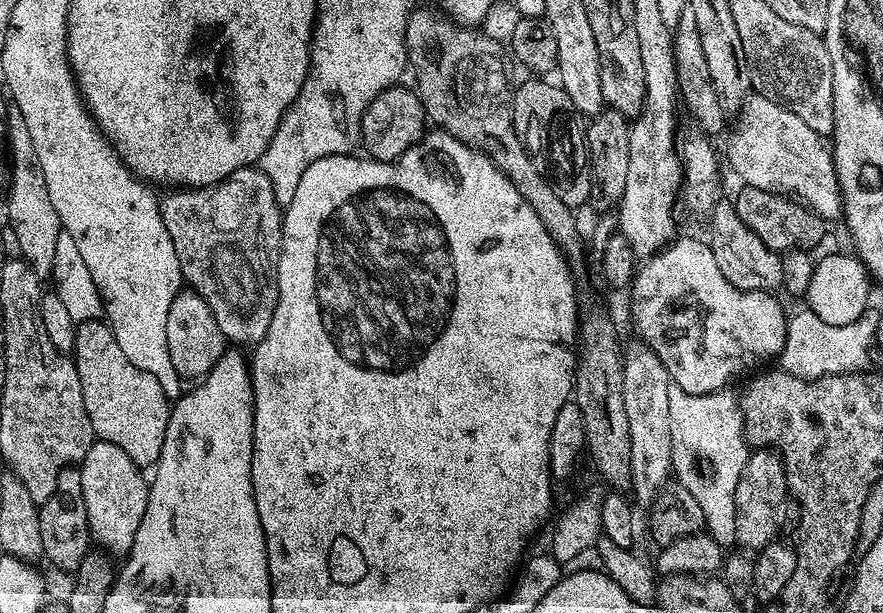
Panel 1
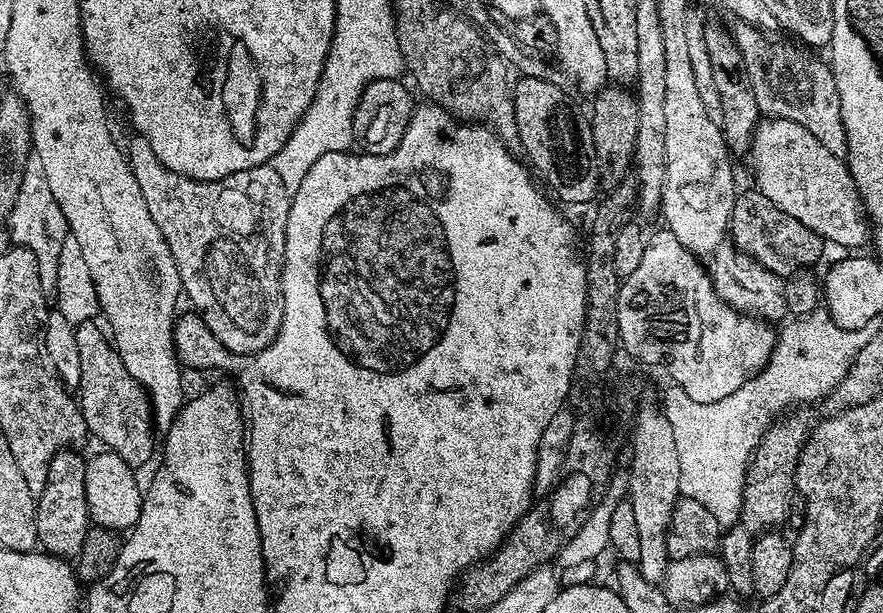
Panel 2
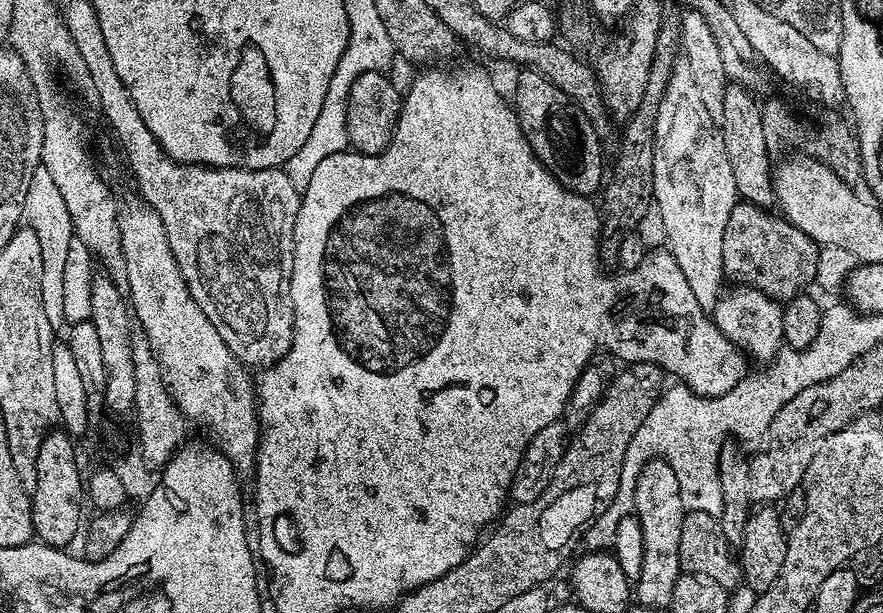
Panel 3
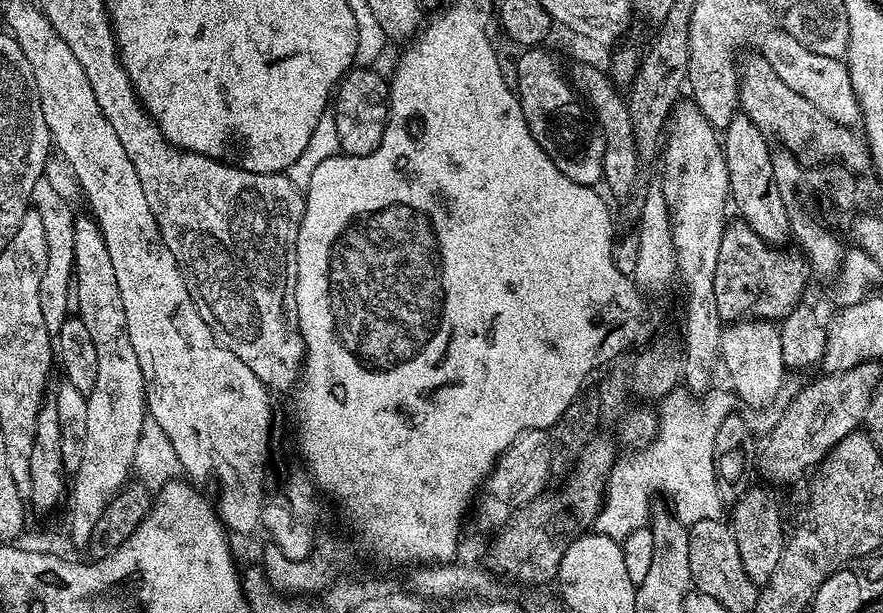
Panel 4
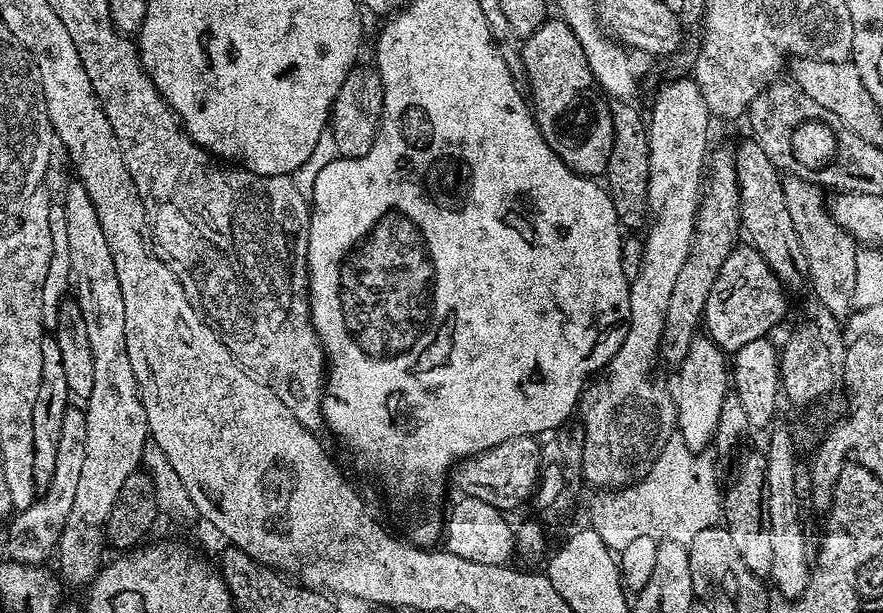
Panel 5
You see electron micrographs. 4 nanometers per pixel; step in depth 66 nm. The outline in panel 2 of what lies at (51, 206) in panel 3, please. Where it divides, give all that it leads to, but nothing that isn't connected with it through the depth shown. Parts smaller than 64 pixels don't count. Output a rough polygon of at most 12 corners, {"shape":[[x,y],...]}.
{"shape":[[42,162],[24,163],[6,218],[11,243],[37,259],[46,298],[70,233]]}

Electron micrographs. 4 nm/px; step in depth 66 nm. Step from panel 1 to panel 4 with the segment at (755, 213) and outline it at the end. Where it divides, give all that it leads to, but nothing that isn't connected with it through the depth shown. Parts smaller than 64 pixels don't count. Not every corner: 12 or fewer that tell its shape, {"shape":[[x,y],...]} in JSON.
{"shape":[[740,218],[714,266],[721,321],[783,322],[810,265]]}

